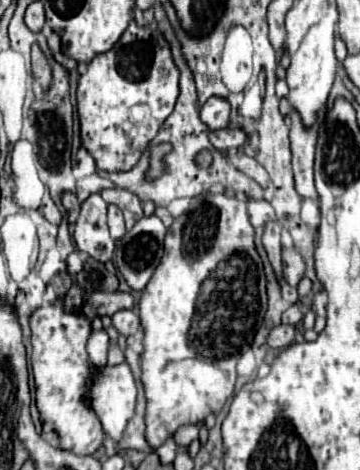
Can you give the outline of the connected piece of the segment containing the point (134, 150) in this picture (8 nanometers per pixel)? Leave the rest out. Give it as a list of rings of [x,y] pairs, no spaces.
[[[129,23],[121,39],[113,49],[95,55],[87,65],[87,71],[79,77],[77,85],[77,113],[81,121],[81,139],[87,151],[95,157],[95,163],[103,171],[127,171],[131,169],[141,153],[147,149],[149,141],[157,135],[163,121],[173,113],[179,97],[179,67],[173,61],[171,47],[159,29],[149,25]]]

